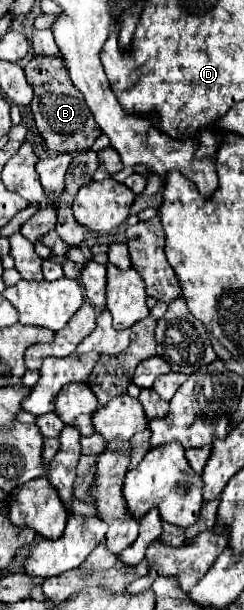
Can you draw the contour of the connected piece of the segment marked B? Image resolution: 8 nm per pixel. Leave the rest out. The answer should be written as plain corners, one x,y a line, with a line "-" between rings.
34,56
24,66
24,72
26,72
28,82
34,88
34,100
30,104
30,110
46,146
56,154
88,150
94,144
94,140
102,134
102,130
94,122
94,116
90,114
90,108
86,106
82,94
70,82
68,70
62,58
60,56

